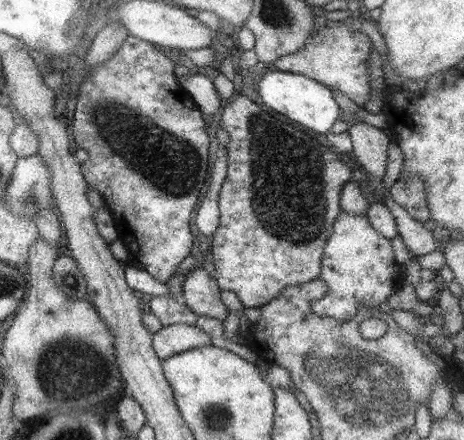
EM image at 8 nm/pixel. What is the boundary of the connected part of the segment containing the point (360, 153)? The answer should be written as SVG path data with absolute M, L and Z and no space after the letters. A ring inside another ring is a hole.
M356 121L348 126L347 134L357 163L380 182L385 175L390 140L381 129Z

